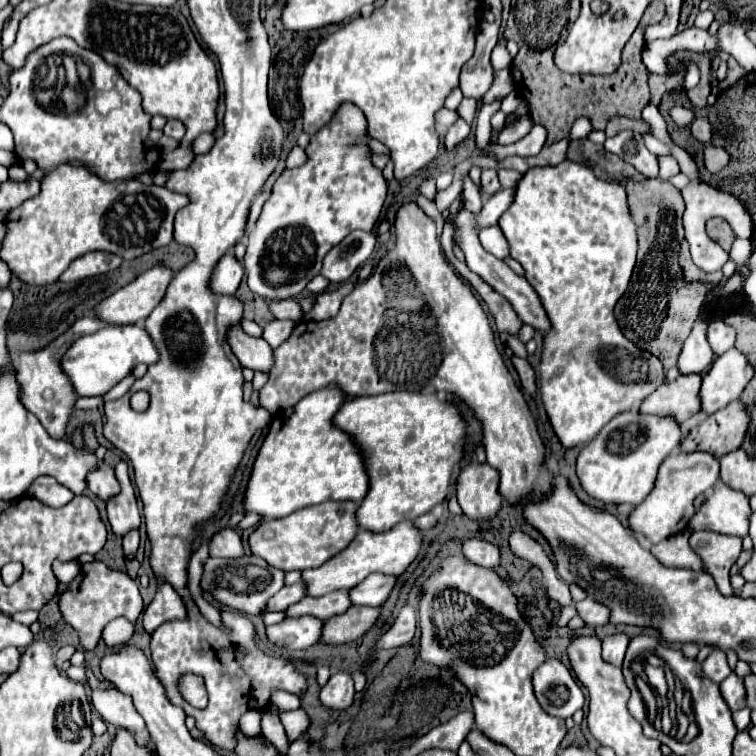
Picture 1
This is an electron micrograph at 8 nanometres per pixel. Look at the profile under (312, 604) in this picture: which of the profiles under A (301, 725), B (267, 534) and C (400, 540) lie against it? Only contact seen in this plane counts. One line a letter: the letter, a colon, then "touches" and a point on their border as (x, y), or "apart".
A: apart
B: apart
C: touches (328, 593)

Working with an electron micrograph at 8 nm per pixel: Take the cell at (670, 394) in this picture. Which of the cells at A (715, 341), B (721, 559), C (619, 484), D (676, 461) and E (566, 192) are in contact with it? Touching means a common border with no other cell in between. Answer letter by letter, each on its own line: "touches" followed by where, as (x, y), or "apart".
A: apart
B: apart
C: touches (662, 414)
D: apart
E: touches (651, 394)

